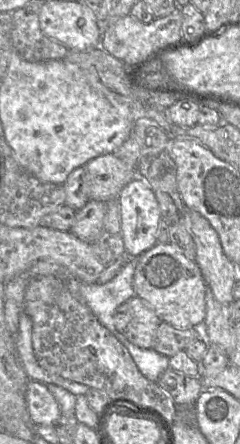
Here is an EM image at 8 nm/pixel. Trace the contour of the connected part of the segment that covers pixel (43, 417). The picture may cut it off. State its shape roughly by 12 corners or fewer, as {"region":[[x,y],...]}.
{"region":[[29,380],[25,399],[35,425],[62,415],[45,383]]}

